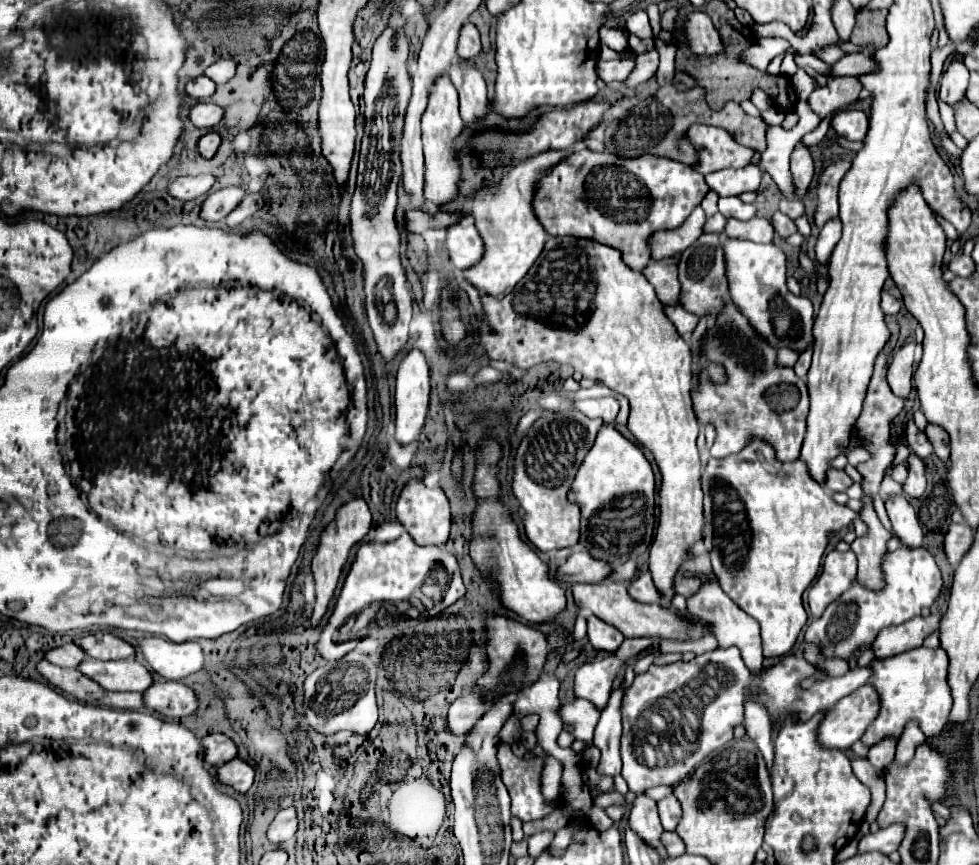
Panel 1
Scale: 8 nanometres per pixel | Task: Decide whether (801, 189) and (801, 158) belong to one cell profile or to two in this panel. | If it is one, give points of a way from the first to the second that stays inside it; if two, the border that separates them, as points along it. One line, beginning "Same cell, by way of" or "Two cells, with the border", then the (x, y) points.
Same cell, by way of (804, 174)

